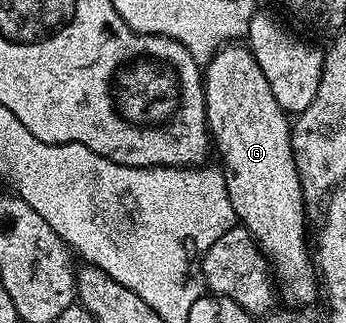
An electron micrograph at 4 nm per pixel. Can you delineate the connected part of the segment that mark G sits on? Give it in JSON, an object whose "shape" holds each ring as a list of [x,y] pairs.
{"shape":[[[230,41],[221,46],[209,58],[203,67],[205,80],[205,120],[209,126],[209,134],[215,144],[215,151],[221,154],[220,166],[225,173],[227,193],[231,197],[233,214],[251,232],[257,246],[269,260],[275,272],[279,291],[285,294],[286,304],[305,305],[317,299],[319,279],[315,267],[309,264],[311,259],[311,243],[305,240],[305,194],[299,181],[299,173],[295,165],[295,157],[291,149],[291,119],[287,112],[275,101],[275,93],[271,93],[271,85],[267,85],[267,77],[263,77],[263,69],[259,69],[256,54],[248,46],[237,41]]]}

